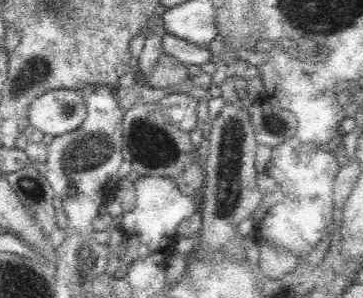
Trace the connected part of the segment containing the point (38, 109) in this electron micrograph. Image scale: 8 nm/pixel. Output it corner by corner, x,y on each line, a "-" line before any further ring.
52,89
31,102
28,109
29,127
52,137
78,130
86,116
86,105
74,89

